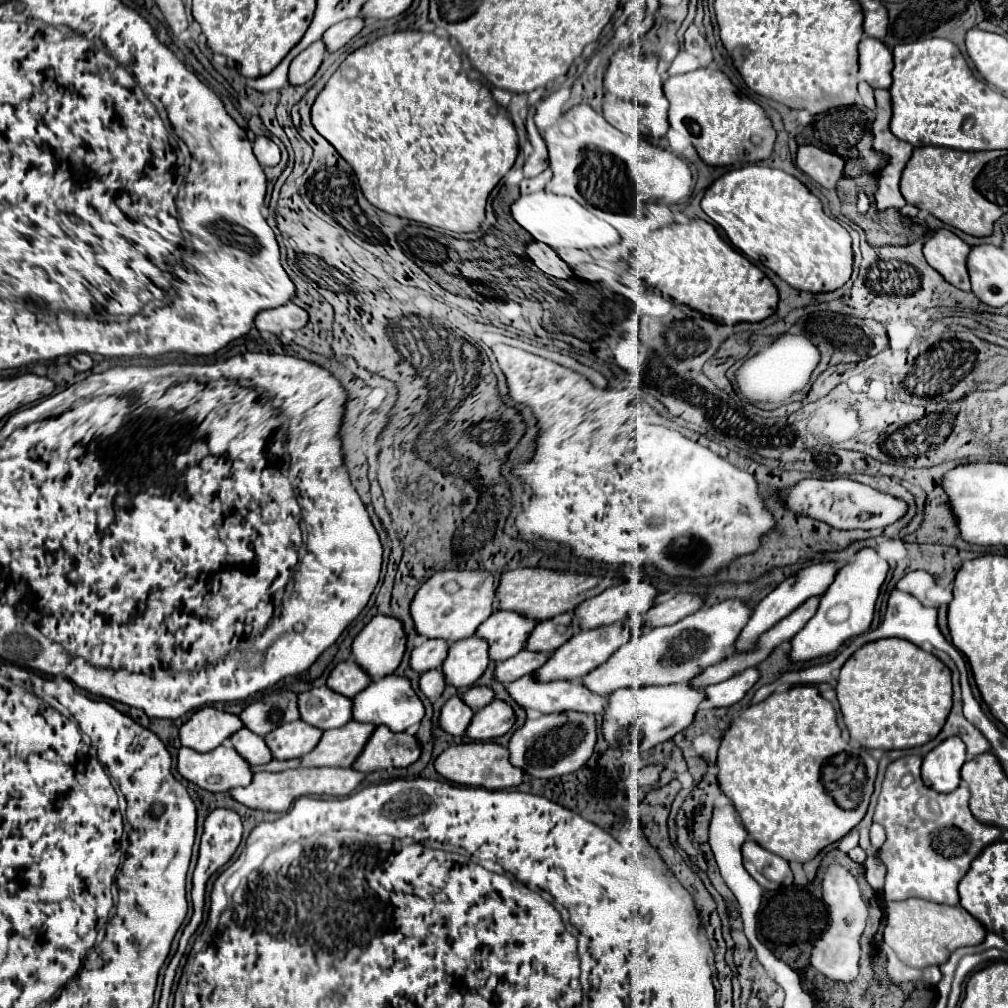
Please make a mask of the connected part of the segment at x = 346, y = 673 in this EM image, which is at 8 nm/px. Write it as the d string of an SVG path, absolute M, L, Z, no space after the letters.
M355 660L339 662L327 678L327 686L347 698L353 698L357 692L363 692L371 682L371 676L365 674Z

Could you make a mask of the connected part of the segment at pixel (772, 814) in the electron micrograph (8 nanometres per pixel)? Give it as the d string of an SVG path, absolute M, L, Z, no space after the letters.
M795 686L745 708L741 716L733 720L717 754L719 784L731 798L745 830L757 844L787 862L795 860L803 864L813 860L825 846L851 832L867 812L877 776L877 762L871 762L871 772L867 772L865 766L857 772L857 758L835 758L845 752L851 752L851 746L841 738L837 712L831 702L827 702L815 686Z

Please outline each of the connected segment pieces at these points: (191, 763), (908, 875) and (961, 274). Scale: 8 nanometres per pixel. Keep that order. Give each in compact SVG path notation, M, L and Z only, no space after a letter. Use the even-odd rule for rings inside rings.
M221 744L217 750L207 754L199 754L197 750L181 748L177 770L189 782L213 790L213 792L229 792L237 786L247 786L251 782L251 766L247 760L241 760L237 750L231 744ZM209 776L221 776L219 784L209 784Z
M903 756L887 766L883 788L879 794L879 802L873 814L873 822L881 824L887 832L885 844L879 848L877 856L885 864L885 900L897 902L907 898L923 898L931 902L941 904L959 904L959 892L957 886L961 878L971 868L973 858L979 856L979 852L997 842L1001 838L1001 828L979 822L971 810L969 810L969 786L965 782L959 784L957 790L949 794L939 794L935 790L929 790L921 780L921 756Z
M941 228L937 230L923 248L923 254L927 258L927 262L955 288L969 292L971 290L971 282L969 282L969 274L967 274L967 254L969 254L969 246L951 230Z

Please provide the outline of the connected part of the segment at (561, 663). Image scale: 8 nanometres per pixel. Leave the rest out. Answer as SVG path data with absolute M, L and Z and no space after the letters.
M609 624L609 626L579 632L577 636L573 636L573 640L567 640L561 648L557 648L551 654L549 662L535 672L535 678L543 680L543 682L551 682L551 680L581 680L583 674L589 674L593 668L601 666L629 638L631 638L631 632L623 624Z

